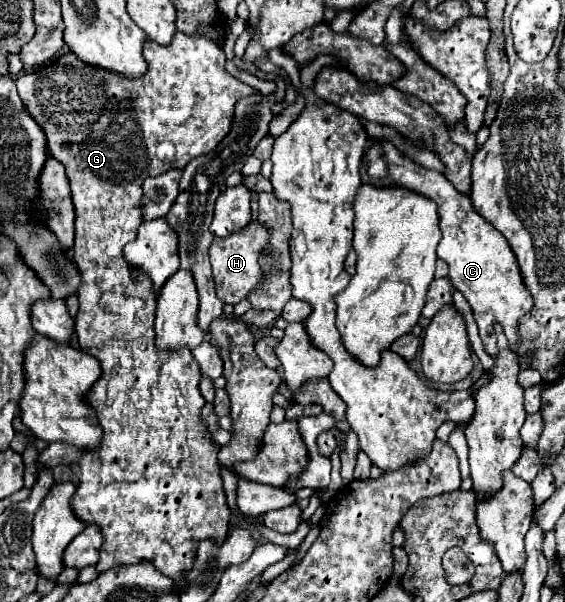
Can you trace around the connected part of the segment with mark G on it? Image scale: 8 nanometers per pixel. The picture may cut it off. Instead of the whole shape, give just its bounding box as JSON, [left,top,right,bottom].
[17,31,255,585]

